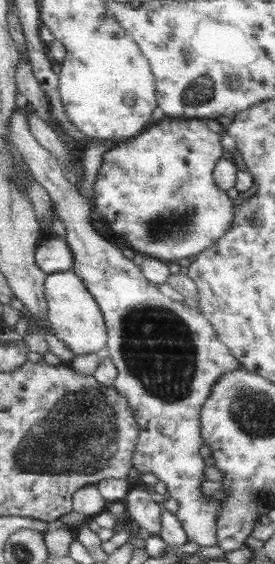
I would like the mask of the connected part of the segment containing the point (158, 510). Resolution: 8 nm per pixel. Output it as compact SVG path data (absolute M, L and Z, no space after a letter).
M144 489L130 490L123 503L140 529L148 532L148 536L160 537L163 504L156 503L152 494Z

